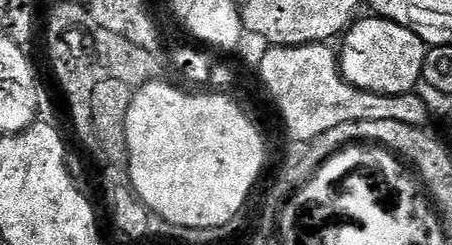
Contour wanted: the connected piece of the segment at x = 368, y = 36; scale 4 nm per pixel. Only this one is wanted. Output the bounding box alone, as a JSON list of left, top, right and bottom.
[340,16,427,94]

